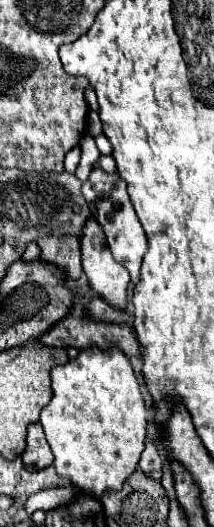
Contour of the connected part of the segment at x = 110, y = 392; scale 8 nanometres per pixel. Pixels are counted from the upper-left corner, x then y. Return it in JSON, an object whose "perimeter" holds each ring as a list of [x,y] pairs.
{"perimeter":[[[112,348],[108,352],[80,350],[76,360],[70,360],[64,366],[54,366],[50,376],[52,376],[54,396],[50,404],[42,410],[40,424],[44,426],[46,440],[52,448],[54,468],[58,470],[58,476],[68,478],[84,494],[98,500],[106,490],[120,490],[124,480],[138,466],[140,454],[144,450],[146,426],[148,426],[146,402],[140,384],[136,380],[136,374],[130,366],[130,360],[118,348]]]}

